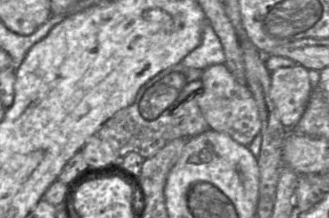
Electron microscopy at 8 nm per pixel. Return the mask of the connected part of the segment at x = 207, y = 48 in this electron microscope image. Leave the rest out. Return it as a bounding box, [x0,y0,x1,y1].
[181,22,225,70]

